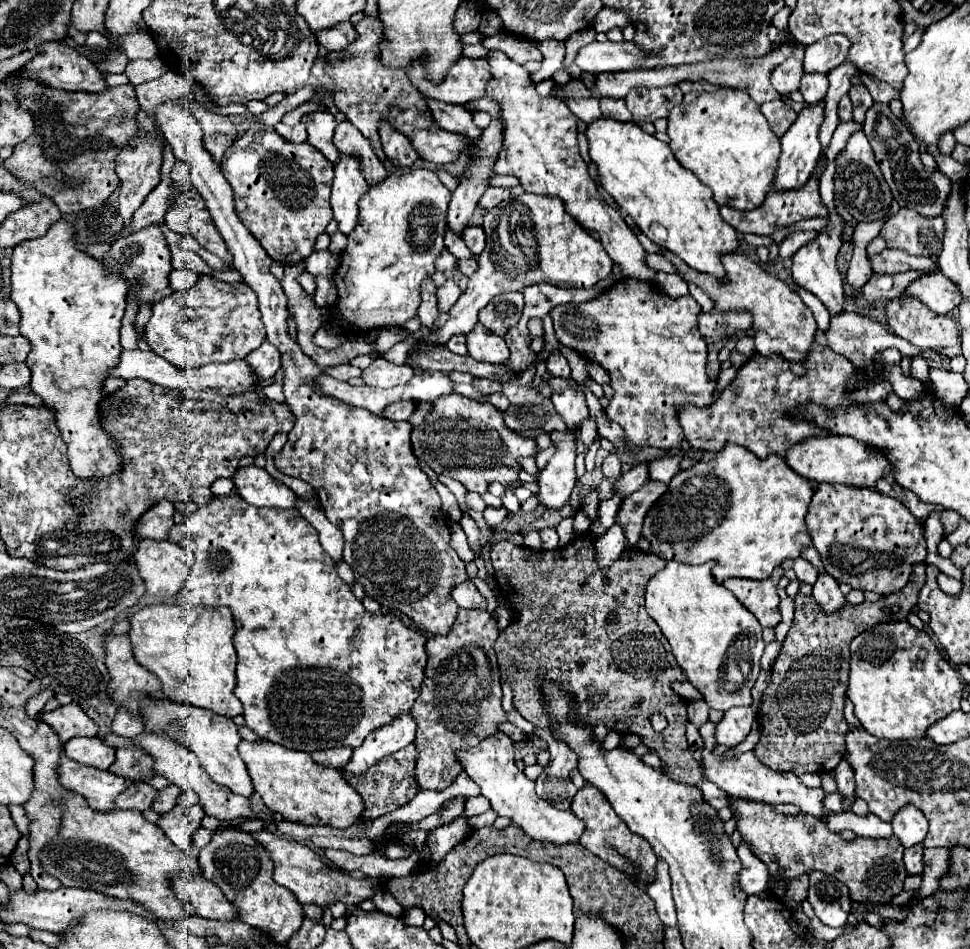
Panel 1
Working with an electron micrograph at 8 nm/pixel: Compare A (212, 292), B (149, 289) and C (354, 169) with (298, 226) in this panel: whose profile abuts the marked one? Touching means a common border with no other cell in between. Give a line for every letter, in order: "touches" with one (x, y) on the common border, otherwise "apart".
A: apart
B: apart
C: touches (330, 191)

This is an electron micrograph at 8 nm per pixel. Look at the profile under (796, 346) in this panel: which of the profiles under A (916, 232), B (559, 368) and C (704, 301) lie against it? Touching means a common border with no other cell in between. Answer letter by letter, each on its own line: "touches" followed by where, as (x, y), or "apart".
A: apart
B: apart
C: touches (703, 292)

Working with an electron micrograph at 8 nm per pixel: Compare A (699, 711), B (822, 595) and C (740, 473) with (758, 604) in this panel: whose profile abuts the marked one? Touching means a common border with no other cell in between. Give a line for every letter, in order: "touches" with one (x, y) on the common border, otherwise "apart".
A: apart
B: apart
C: touches (753, 578)

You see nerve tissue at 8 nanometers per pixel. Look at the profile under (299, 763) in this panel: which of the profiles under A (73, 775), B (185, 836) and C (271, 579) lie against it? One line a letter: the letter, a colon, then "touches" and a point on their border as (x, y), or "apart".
A: apart
B: apart
C: touches (286, 746)

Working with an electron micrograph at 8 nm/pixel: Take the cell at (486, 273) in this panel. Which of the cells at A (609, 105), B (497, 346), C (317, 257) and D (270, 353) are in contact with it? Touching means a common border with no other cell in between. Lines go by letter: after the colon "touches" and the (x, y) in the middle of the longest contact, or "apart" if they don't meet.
A: apart
B: touches (472, 328)
C: apart
D: apart

